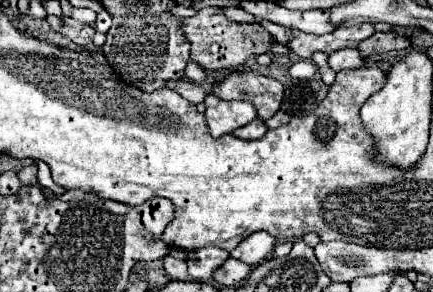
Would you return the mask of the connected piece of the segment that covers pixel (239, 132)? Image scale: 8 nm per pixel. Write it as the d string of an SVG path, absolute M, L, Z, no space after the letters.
M253 120L251 124L237 128L233 134L235 134L237 138L243 138L243 140L257 140L257 138L261 138L265 132L267 132L267 128L265 128L263 120Z

